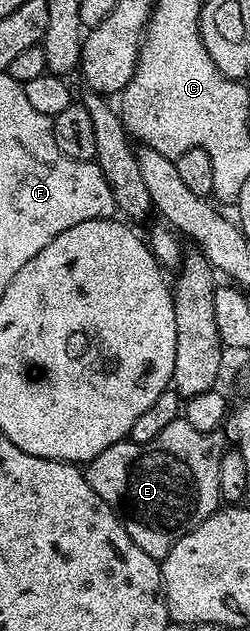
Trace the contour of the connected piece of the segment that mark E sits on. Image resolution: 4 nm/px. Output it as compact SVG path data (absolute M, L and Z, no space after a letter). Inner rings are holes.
M185 417L172 421L152 441L123 441L104 449L85 464L88 485L113 510L128 537L159 561L192 529L220 507L221 434L192 429Z

